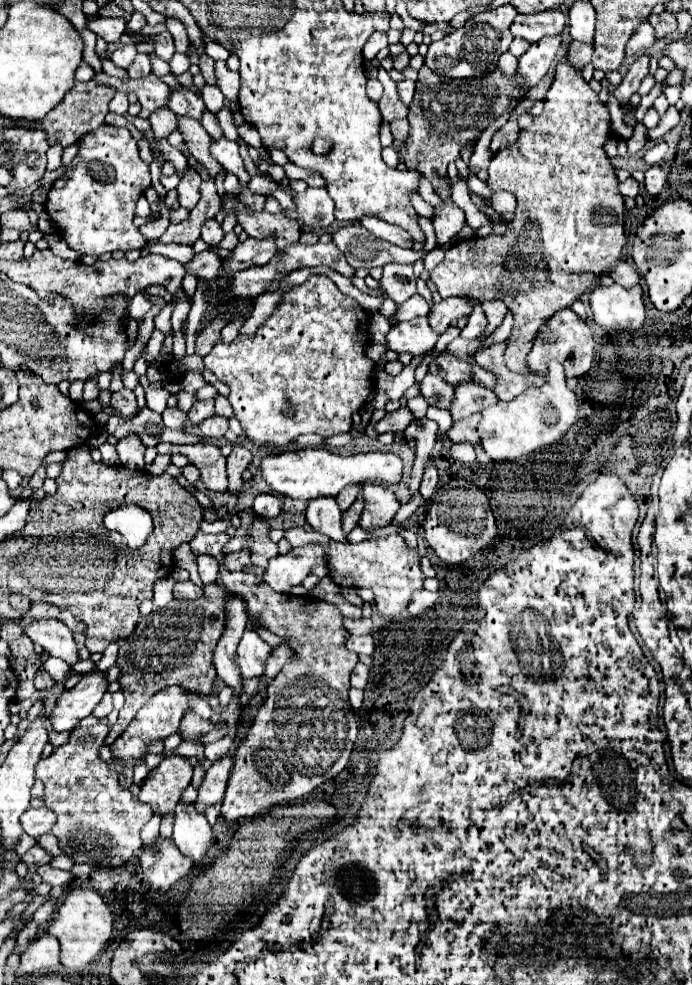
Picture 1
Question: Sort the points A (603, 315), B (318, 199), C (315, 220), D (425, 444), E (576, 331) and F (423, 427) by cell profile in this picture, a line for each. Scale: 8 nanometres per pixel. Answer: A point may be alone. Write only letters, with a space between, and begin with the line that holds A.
A
B C
D F
E

